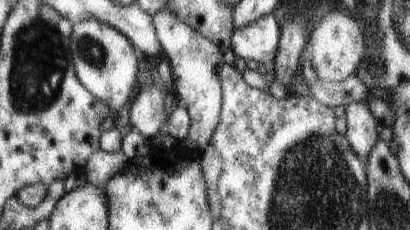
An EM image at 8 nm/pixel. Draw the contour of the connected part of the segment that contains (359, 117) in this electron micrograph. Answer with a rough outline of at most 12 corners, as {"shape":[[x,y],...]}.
{"shape":[[363,101],[345,106],[343,136],[364,164],[378,140]]}

